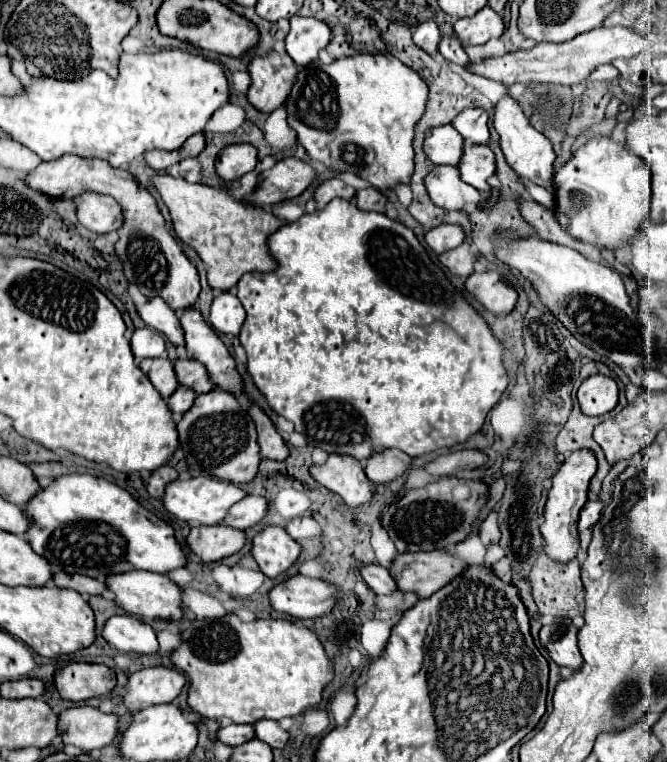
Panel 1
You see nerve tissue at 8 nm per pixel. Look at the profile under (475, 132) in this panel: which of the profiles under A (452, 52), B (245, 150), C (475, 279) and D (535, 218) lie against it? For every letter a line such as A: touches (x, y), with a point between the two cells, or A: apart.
A: apart
B: apart
C: apart
D: apart

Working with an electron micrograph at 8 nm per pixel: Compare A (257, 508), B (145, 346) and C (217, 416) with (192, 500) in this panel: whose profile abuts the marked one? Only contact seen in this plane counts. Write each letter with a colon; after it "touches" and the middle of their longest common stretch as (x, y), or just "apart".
A: touches (232, 505)
B: apart
C: touches (225, 480)

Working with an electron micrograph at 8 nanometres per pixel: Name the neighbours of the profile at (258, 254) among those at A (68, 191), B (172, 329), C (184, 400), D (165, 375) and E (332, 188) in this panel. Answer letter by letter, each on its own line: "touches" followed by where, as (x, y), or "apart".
A: touches (176, 238)
B: apart
C: apart
D: apart
E: apart

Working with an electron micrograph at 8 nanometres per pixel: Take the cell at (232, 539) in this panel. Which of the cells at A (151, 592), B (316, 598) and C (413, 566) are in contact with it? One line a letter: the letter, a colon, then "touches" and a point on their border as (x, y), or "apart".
A: apart
B: apart
C: apart

